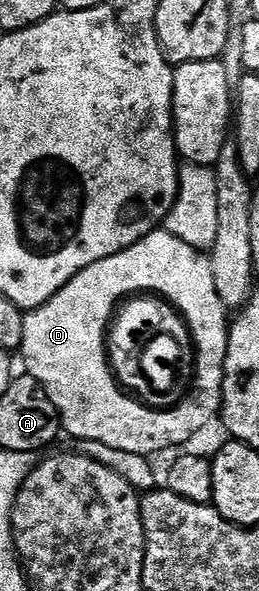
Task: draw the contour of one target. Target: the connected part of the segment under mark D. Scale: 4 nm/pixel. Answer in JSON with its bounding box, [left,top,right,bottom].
[20,228,231,456]

